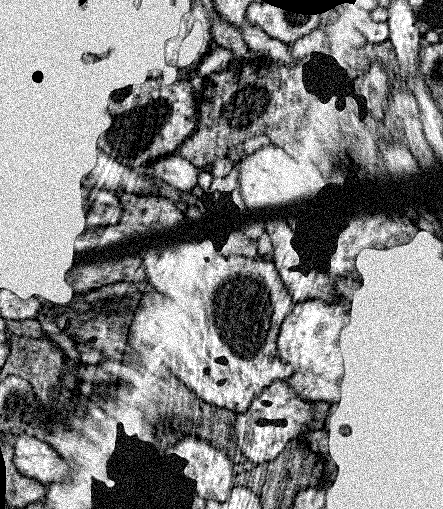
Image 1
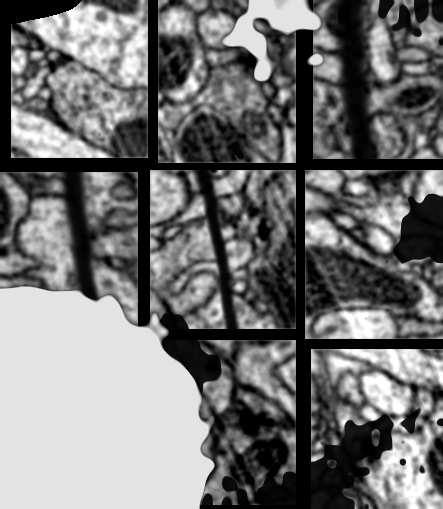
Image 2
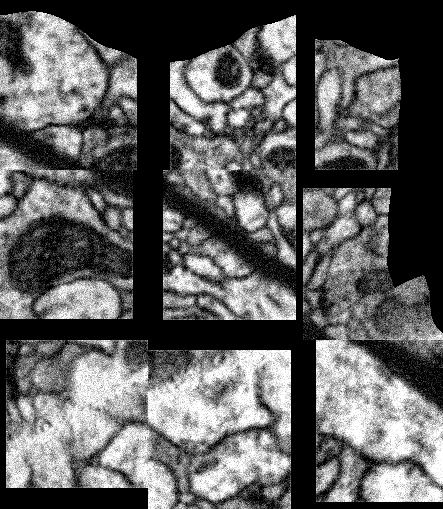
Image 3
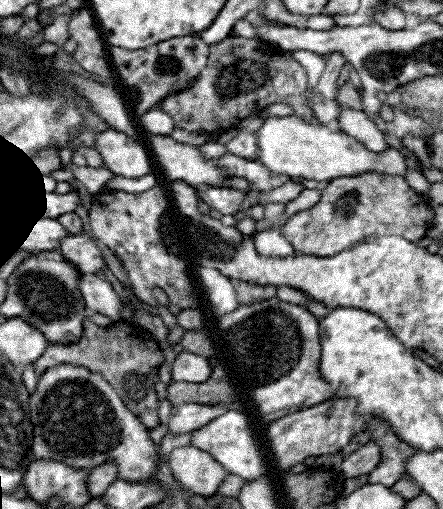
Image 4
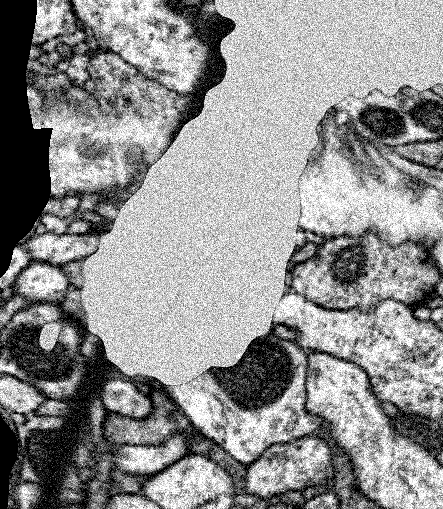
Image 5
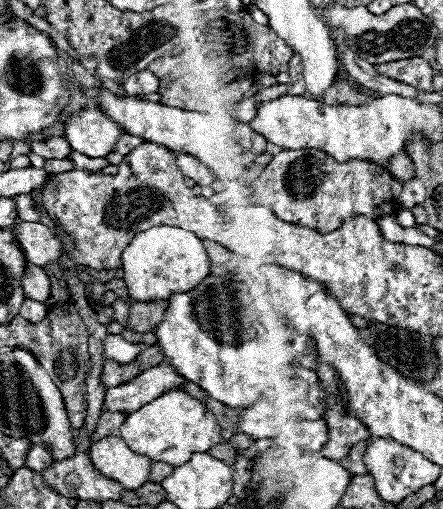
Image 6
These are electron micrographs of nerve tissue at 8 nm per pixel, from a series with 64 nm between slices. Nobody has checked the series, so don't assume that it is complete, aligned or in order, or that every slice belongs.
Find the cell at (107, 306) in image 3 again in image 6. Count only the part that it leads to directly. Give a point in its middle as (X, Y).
(157, 264)

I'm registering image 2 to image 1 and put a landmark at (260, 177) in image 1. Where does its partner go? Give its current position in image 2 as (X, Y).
(424, 188)

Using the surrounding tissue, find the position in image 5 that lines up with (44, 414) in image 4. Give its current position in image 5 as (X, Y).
(38, 448)

